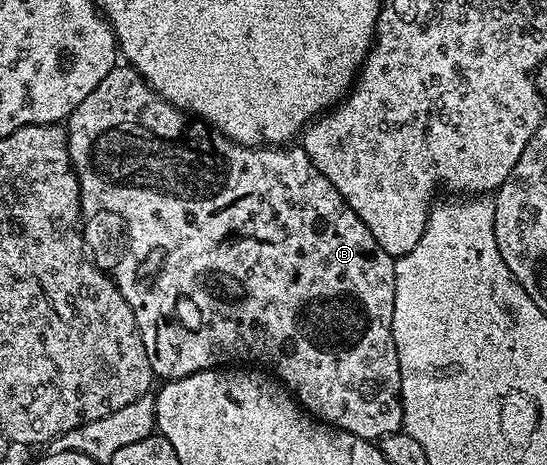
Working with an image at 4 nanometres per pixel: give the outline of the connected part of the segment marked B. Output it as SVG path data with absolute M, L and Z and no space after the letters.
M127 65L112 67L110 73L106 73L106 77L102 77L102 81L98 81L98 86L84 98L82 105L78 105L78 109L74 109L74 113L68 115L66 130L68 133L68 156L80 186L80 218L84 232L84 245L88 248L88 253L92 256L92 262L95 263L96 268L99 271L105 271L118 285L122 297L126 297L126 305L130 305L130 309L138 321L138 329L142 333L142 345L146 345L146 357L150 357L153 376L160 378L161 375L161 380L171 381L190 377L199 371L220 369L225 365L255 365L257 368L267 369L275 378L279 379L289 391L294 393L296 402L309 415L319 419L322 423L327 423L330 427L336 427L339 431L349 431L363 439L379 441L403 428L404 410L400 396L400 370L398 369L398 353L392 332L396 259L390 253L386 253L386 249L382 249L382 245L378 245L378 241L374 241L374 233L370 233L370 229L366 229L362 217L358 217L354 213L354 209L350 209L346 205L346 201L338 193L338 189L334 189L334 185L330 181L326 181L326 177L322 177L322 173L318 173L318 169L314 169L314 161L310 161L310 157L304 152L303 146L288 145L283 149L277 149L275 147L247 147L241 143L235 143L233 139L226 138L221 131L217 131L209 123L205 123L203 119L197 119L189 115L187 111L180 111L174 104L165 101L158 92L150 89L147 81L133 67Z

